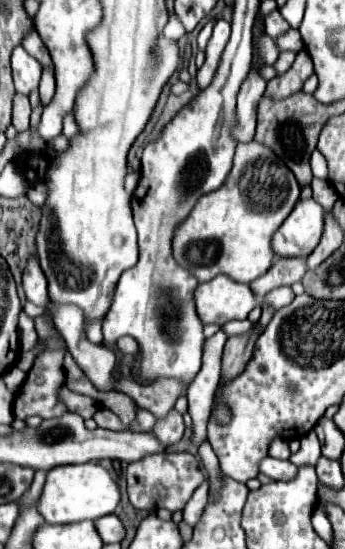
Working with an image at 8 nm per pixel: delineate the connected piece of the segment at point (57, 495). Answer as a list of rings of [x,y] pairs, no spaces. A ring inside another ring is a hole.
[[[97,462],[55,466],[47,472],[47,482],[39,496],[39,512],[49,524],[71,524],[81,520],[95,520],[113,514],[119,506],[121,494],[113,476]]]

